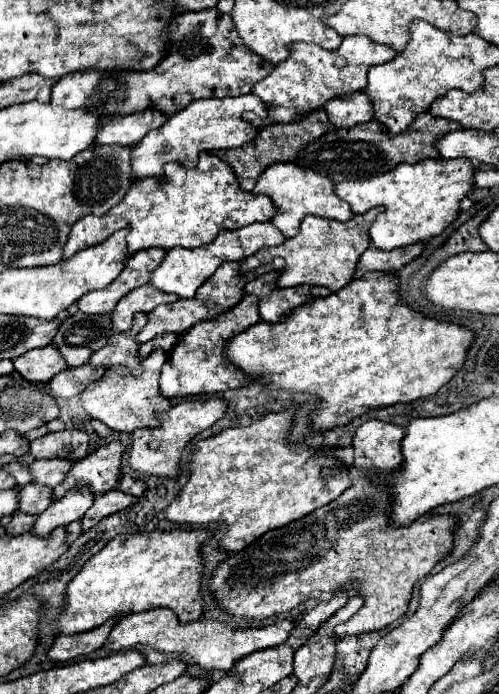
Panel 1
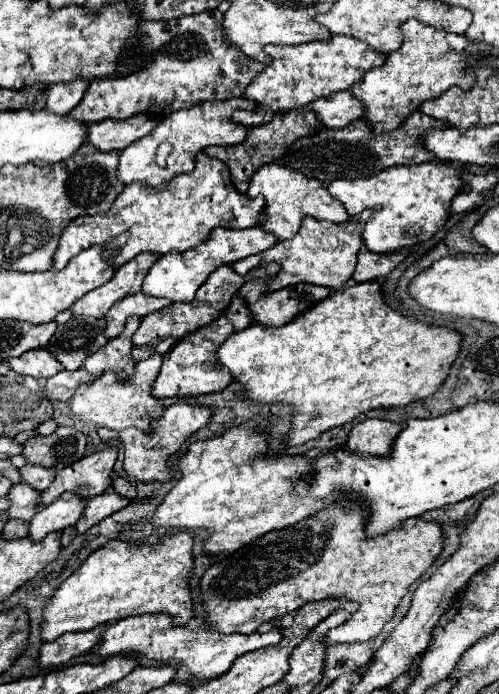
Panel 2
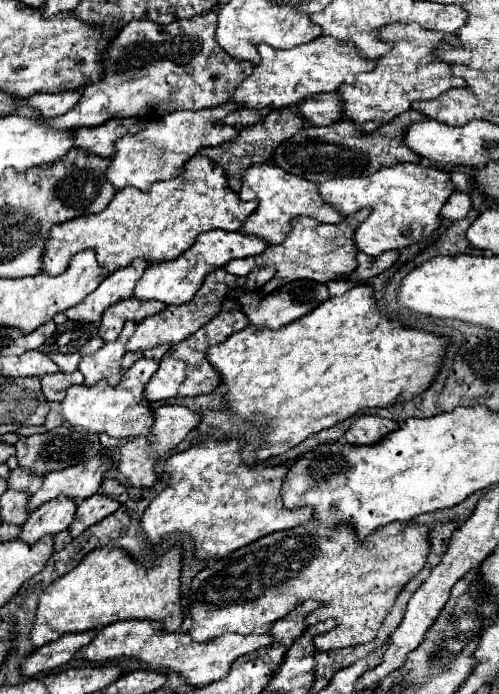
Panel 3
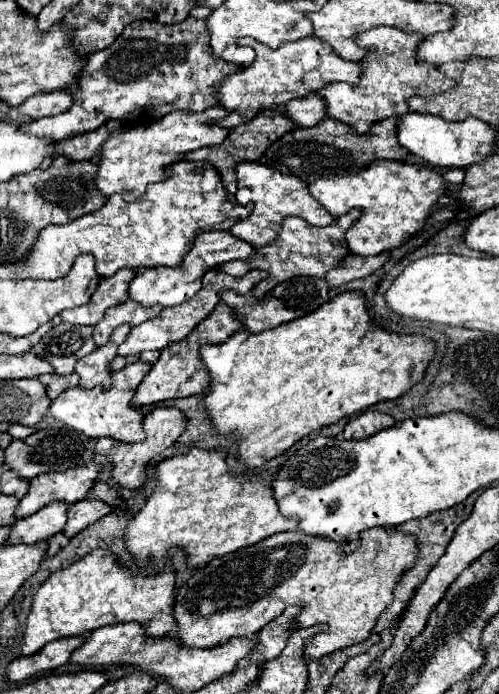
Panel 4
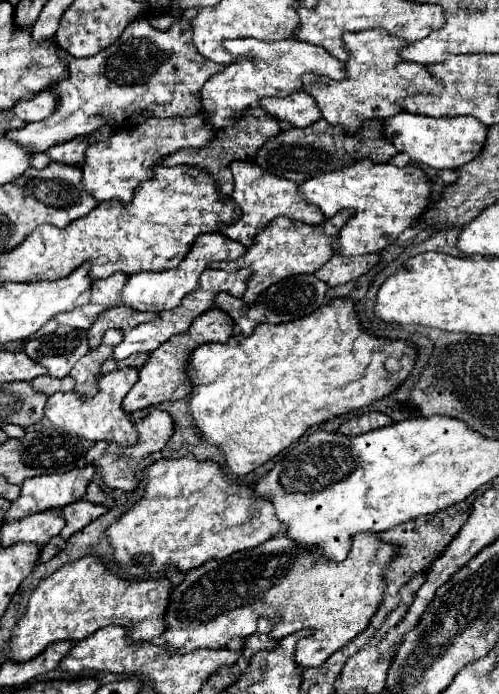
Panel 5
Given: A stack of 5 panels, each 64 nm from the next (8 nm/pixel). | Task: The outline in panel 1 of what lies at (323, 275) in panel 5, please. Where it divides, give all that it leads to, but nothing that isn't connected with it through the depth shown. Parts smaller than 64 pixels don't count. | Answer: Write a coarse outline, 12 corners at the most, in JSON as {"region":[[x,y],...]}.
{"region":[[426,242],[396,250],[372,246],[362,254],[354,278],[370,270],[396,272],[418,258]]}

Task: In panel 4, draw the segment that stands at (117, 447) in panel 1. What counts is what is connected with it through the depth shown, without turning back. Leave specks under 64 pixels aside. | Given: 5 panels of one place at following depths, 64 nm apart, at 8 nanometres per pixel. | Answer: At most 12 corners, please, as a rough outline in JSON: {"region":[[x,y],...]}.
{"region":[[100,464],[36,476],[16,510],[32,516],[52,500],[84,500]]}

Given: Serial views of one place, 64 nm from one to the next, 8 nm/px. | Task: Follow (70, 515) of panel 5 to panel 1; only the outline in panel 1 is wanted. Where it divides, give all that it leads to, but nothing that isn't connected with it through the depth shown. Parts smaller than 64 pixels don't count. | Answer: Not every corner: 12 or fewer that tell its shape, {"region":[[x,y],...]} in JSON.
{"region":[[120,490],[98,494],[82,518],[82,530],[136,502]]}

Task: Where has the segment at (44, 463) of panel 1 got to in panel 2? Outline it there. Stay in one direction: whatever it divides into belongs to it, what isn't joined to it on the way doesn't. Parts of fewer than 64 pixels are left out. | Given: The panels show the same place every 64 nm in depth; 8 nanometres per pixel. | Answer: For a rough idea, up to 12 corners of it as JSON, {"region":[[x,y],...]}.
{"region":[[26,464],[24,482],[46,490],[56,478],[56,466]]}

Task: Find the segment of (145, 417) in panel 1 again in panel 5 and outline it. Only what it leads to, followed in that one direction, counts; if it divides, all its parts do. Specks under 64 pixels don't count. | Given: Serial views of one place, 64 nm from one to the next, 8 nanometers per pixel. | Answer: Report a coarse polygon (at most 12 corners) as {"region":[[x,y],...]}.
{"region":[[138,368],[100,376],[98,394],[56,392],[46,418],[86,440],[132,446],[122,400]]}

